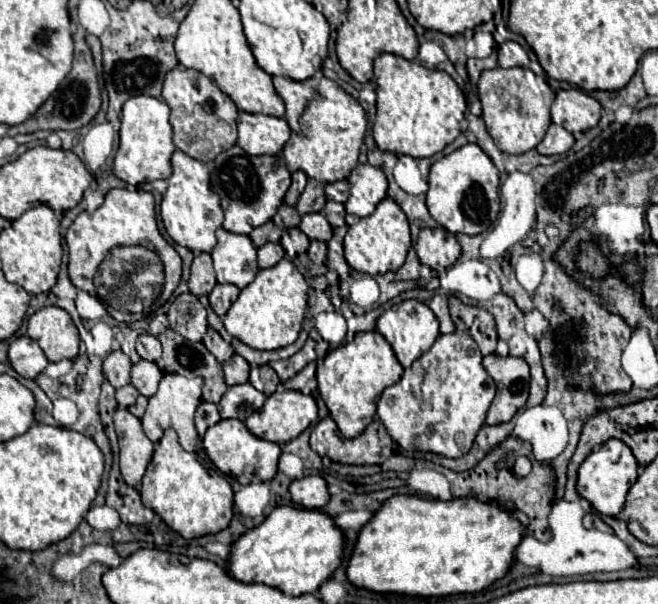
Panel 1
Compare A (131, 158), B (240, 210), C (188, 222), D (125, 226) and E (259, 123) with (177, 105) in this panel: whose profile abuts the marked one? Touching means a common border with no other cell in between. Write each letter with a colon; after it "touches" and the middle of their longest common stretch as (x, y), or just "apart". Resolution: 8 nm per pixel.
A: touches (170, 122)
B: touches (221, 152)
C: touches (192, 156)
D: apart
E: touches (236, 127)

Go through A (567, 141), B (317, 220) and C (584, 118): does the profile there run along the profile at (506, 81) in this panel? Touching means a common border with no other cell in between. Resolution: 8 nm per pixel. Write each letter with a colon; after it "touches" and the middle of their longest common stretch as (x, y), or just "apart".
A: touches (545, 135)
B: apart
C: touches (550, 107)

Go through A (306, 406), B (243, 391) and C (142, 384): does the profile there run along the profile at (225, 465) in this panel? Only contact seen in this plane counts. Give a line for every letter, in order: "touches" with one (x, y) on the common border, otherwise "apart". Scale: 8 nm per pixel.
A: touches (259, 437)
B: touches (233, 418)
C: apart

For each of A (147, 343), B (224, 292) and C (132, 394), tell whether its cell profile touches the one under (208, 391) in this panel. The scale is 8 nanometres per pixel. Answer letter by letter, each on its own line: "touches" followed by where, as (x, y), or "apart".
A: touches (162, 348)
B: apart
C: apart

